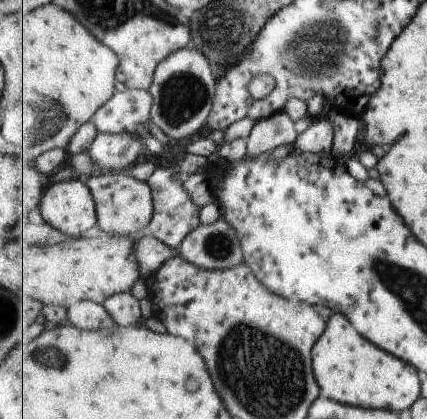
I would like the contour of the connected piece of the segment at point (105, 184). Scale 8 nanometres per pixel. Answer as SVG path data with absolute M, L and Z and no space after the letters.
M124 171L96 173L86 177L85 181L95 196L98 229L116 236L127 236L150 225L155 214L155 203L152 203L153 193L148 182L140 181Z

